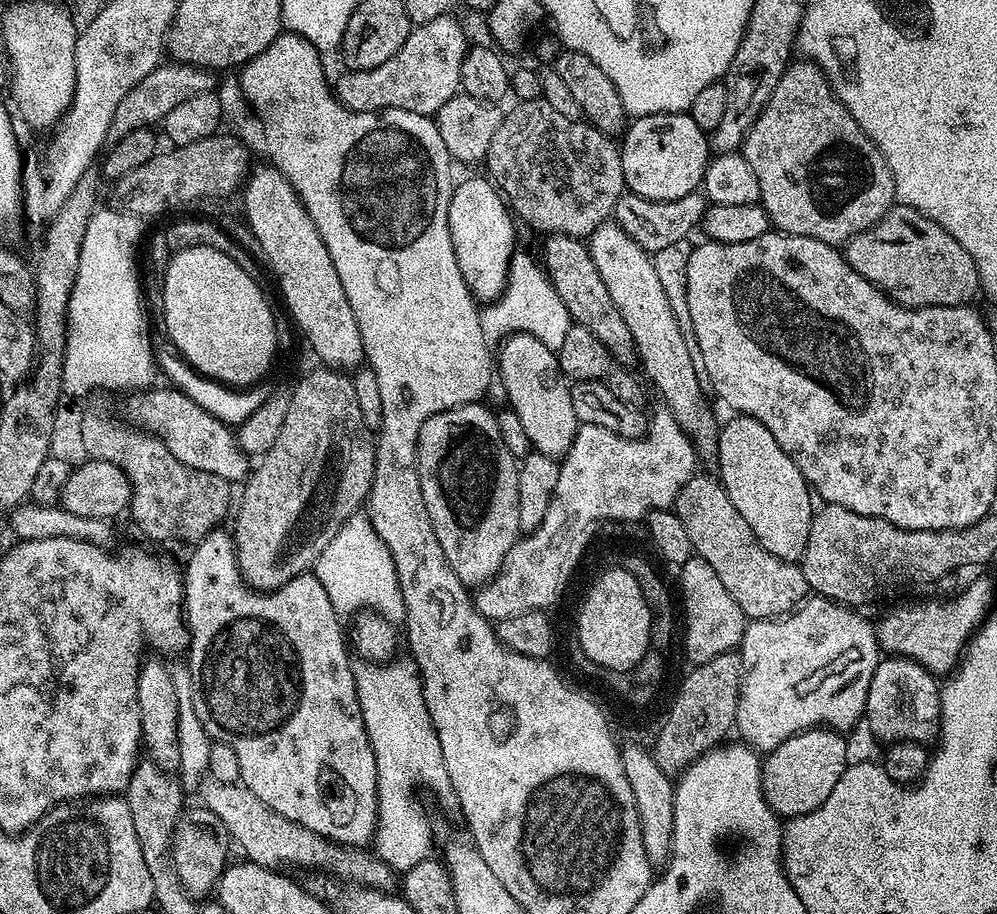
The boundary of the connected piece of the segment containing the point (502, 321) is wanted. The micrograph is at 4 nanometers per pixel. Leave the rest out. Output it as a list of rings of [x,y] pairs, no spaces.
[[[520,251],[512,253],[508,267],[508,285],[504,288],[504,293],[491,305],[492,313],[483,317],[487,339],[500,342],[514,332],[525,332],[541,340],[551,352],[559,353],[562,342],[566,339],[566,330],[573,325],[572,320],[537,257],[535,260],[530,253]]]

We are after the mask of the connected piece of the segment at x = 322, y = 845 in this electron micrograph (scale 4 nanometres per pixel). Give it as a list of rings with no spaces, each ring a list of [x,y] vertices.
[[[208,778],[203,781],[198,796],[204,799],[201,800],[203,807],[222,818],[222,826],[226,826],[231,843],[235,847],[237,844],[253,864],[277,870],[283,869],[283,864],[293,864],[303,870],[327,872],[337,880],[360,884],[364,888],[388,890],[393,887],[393,869],[379,856],[368,850],[335,844],[324,836],[314,834],[314,830],[306,830],[306,826],[298,826],[298,822],[290,822],[290,818],[282,818],[282,814],[270,810],[270,806],[266,806],[266,802],[262,802],[262,798],[258,798],[258,794],[251,792],[245,784],[223,784]]]

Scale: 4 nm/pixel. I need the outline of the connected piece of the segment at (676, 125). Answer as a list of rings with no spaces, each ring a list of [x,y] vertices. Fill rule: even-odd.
[[[659,112],[656,116],[642,116],[627,125],[623,136],[624,144],[622,140],[619,149],[624,183],[635,196],[643,200],[677,200],[703,185],[710,140],[691,114]]]

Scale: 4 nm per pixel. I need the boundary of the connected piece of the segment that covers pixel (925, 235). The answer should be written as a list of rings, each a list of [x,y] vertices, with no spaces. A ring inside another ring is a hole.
[[[897,203],[880,221],[853,236],[843,254],[855,272],[904,308],[968,306],[981,291],[974,258],[945,228],[907,204]]]

